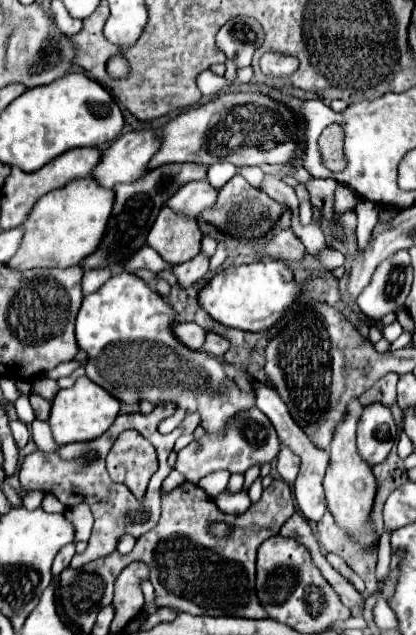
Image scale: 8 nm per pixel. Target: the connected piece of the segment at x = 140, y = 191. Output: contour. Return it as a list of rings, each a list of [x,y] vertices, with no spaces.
[[[165,164],[165,166],[159,166],[151,172],[147,172],[145,176],[141,176],[139,180],[135,180],[131,184],[117,184],[113,212],[107,222],[107,230],[101,238],[101,244],[97,246],[95,252],[85,256],[79,262],[79,266],[83,270],[109,268],[111,272],[119,274],[123,270],[123,264],[131,258],[131,254],[147,244],[145,238],[147,238],[151,224],[155,222],[155,216],[159,214],[163,202],[167,202],[183,184],[187,184],[191,180],[203,180],[205,174],[207,174],[207,166],[203,166],[203,164],[201,166],[199,164]]]

